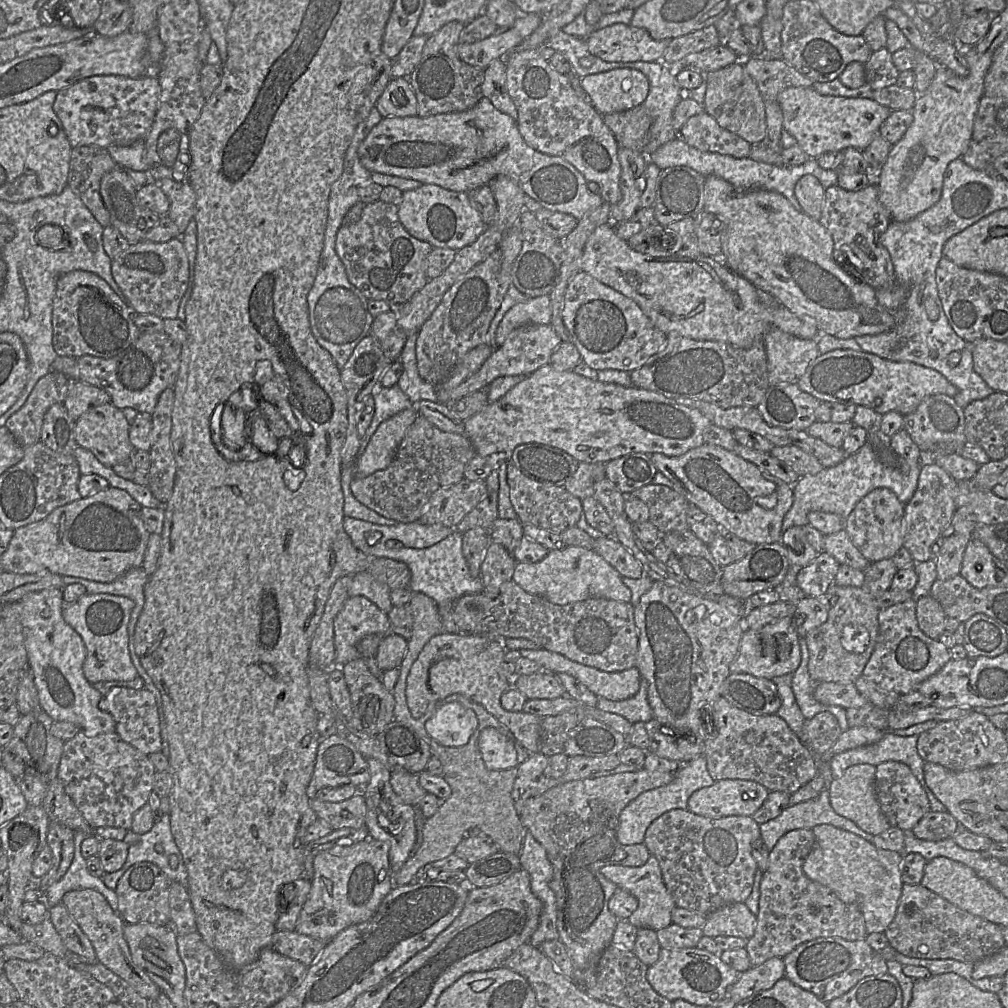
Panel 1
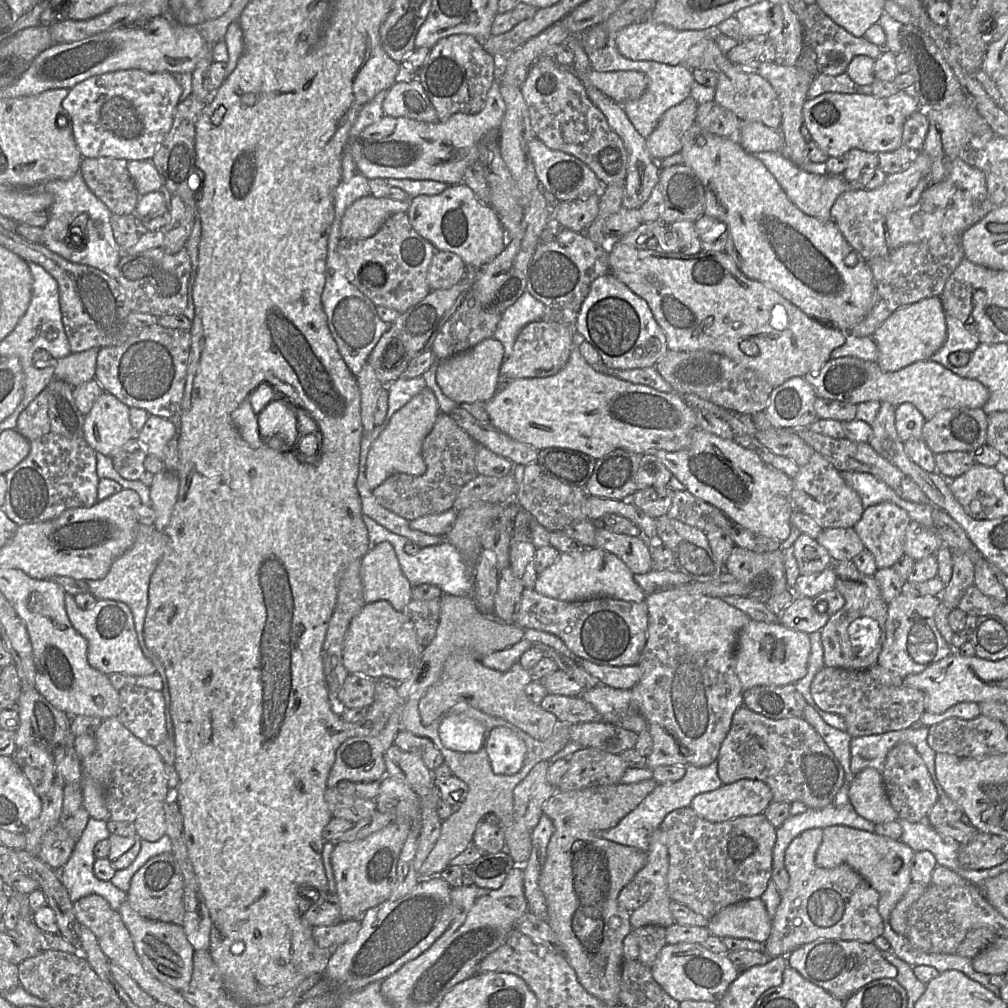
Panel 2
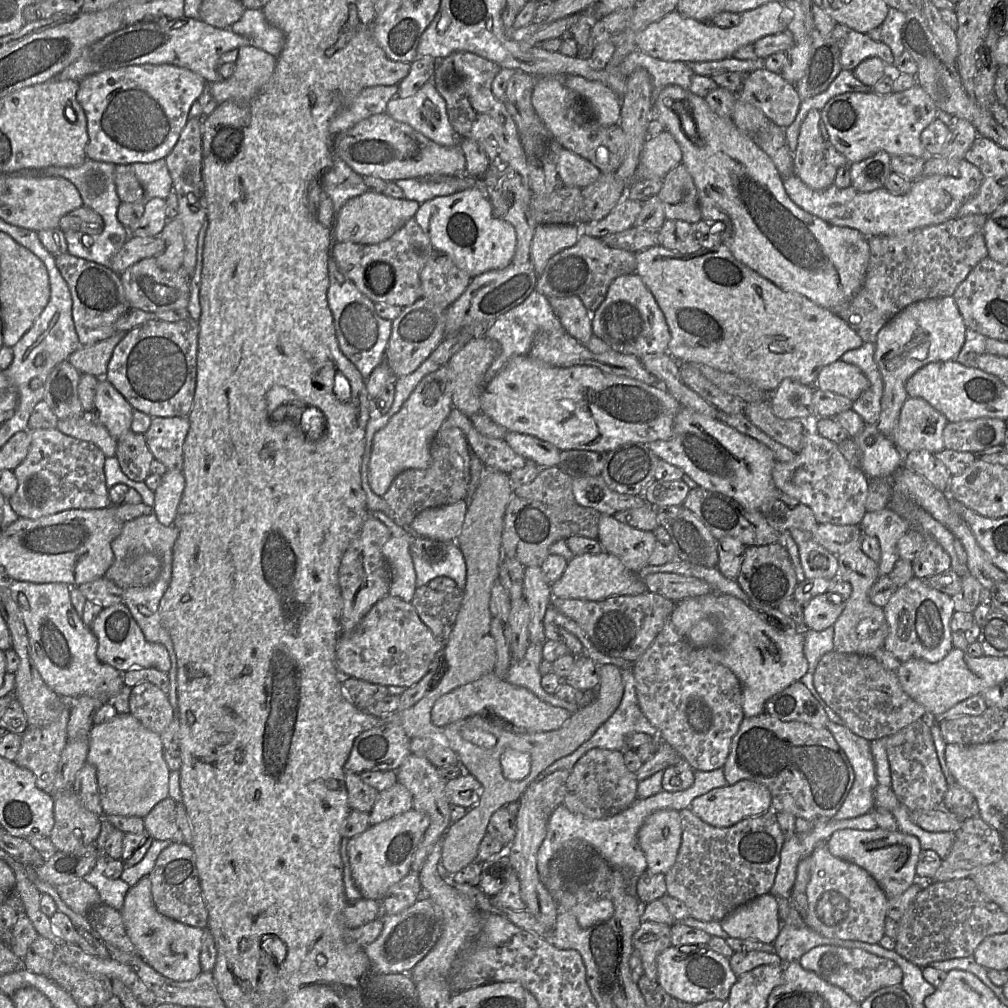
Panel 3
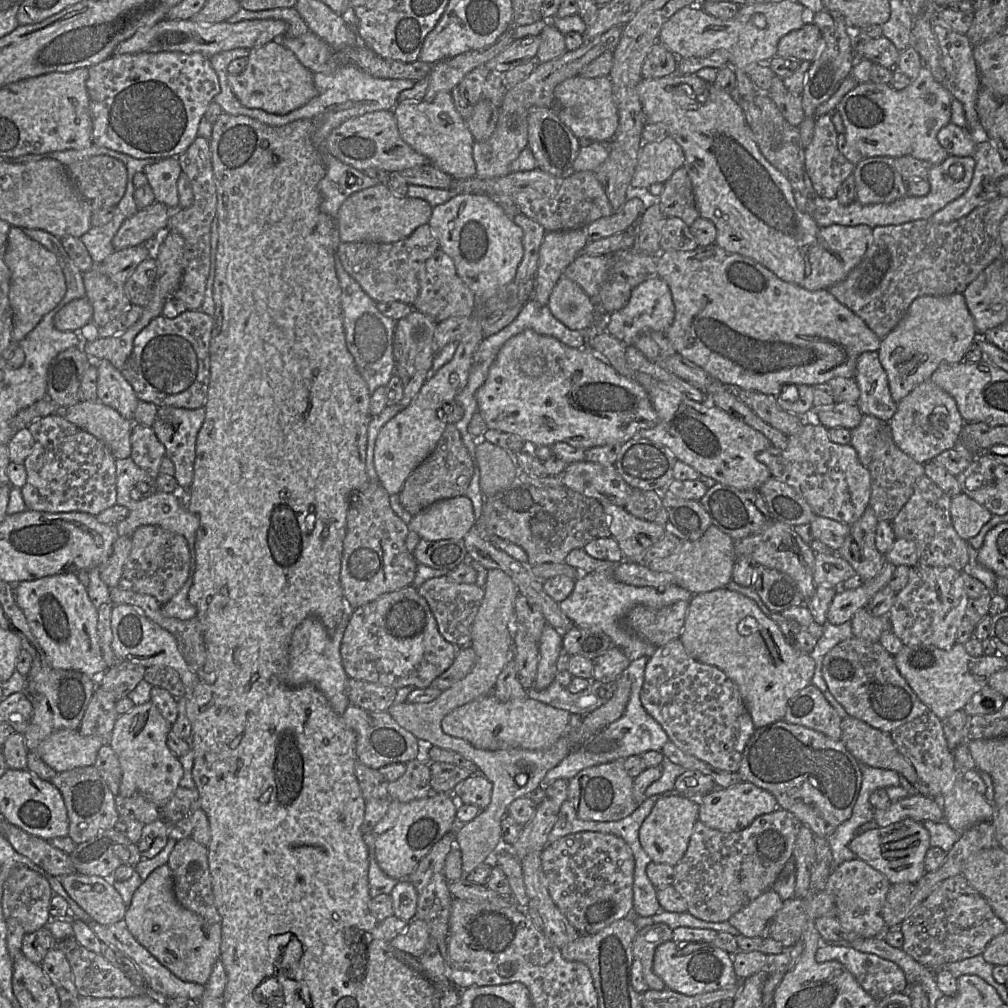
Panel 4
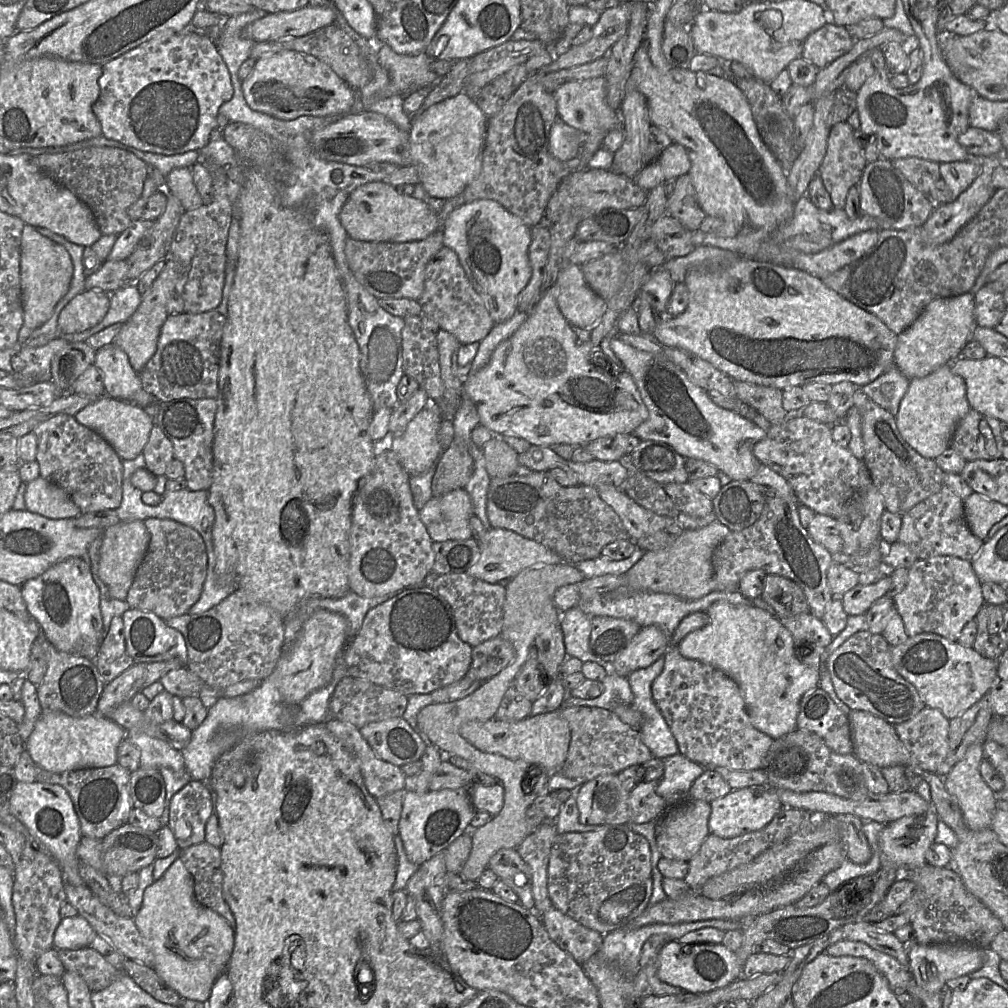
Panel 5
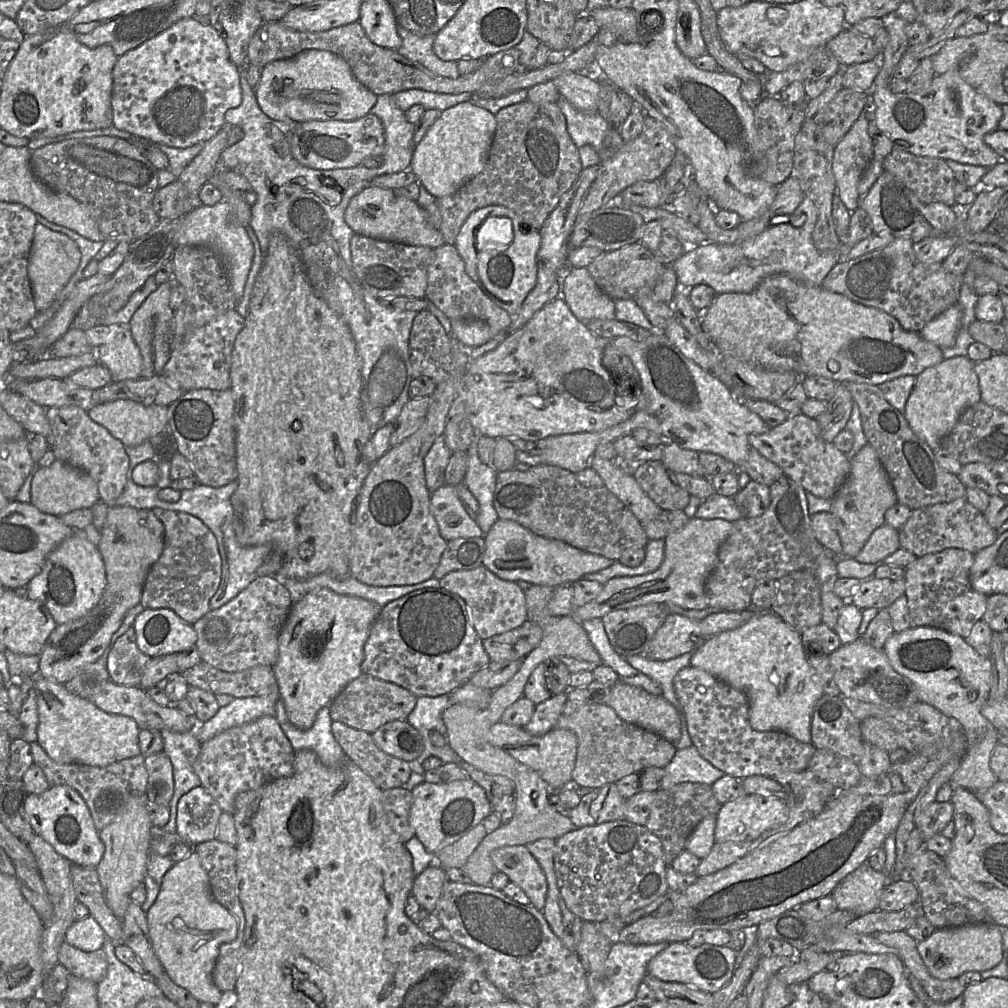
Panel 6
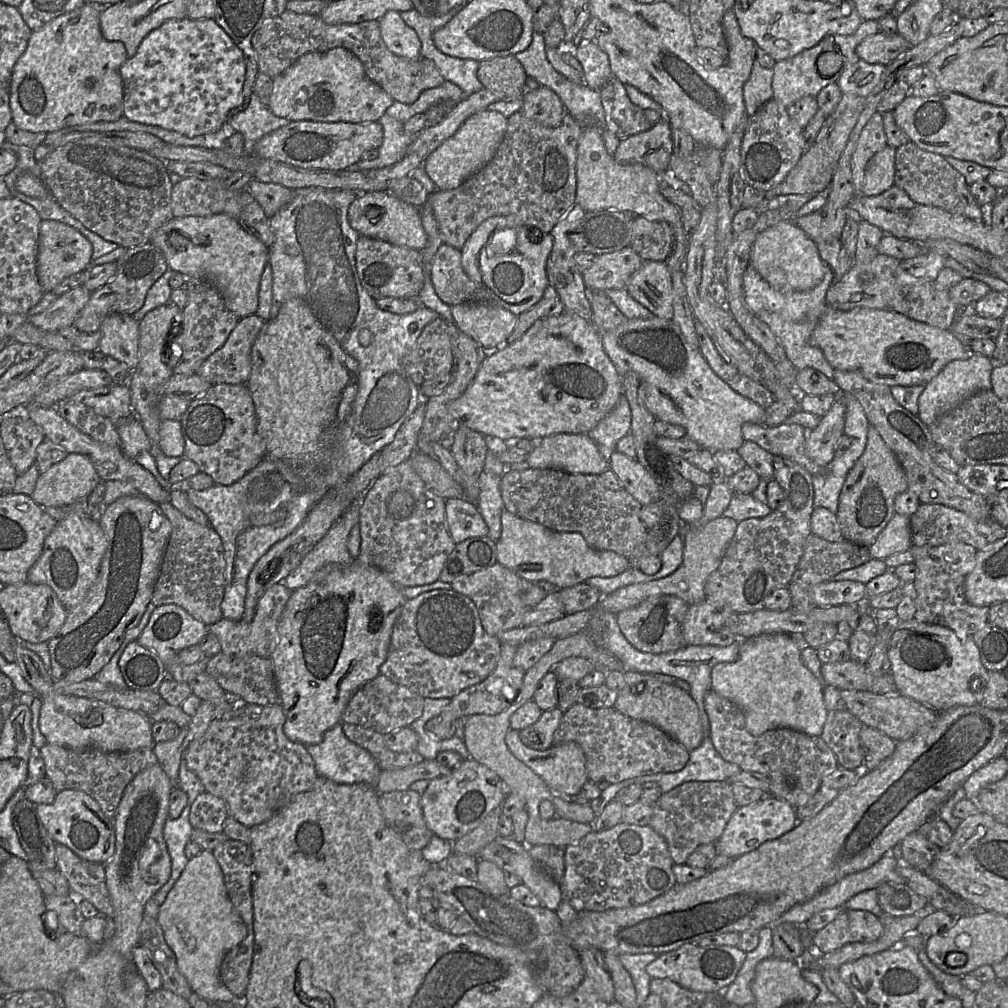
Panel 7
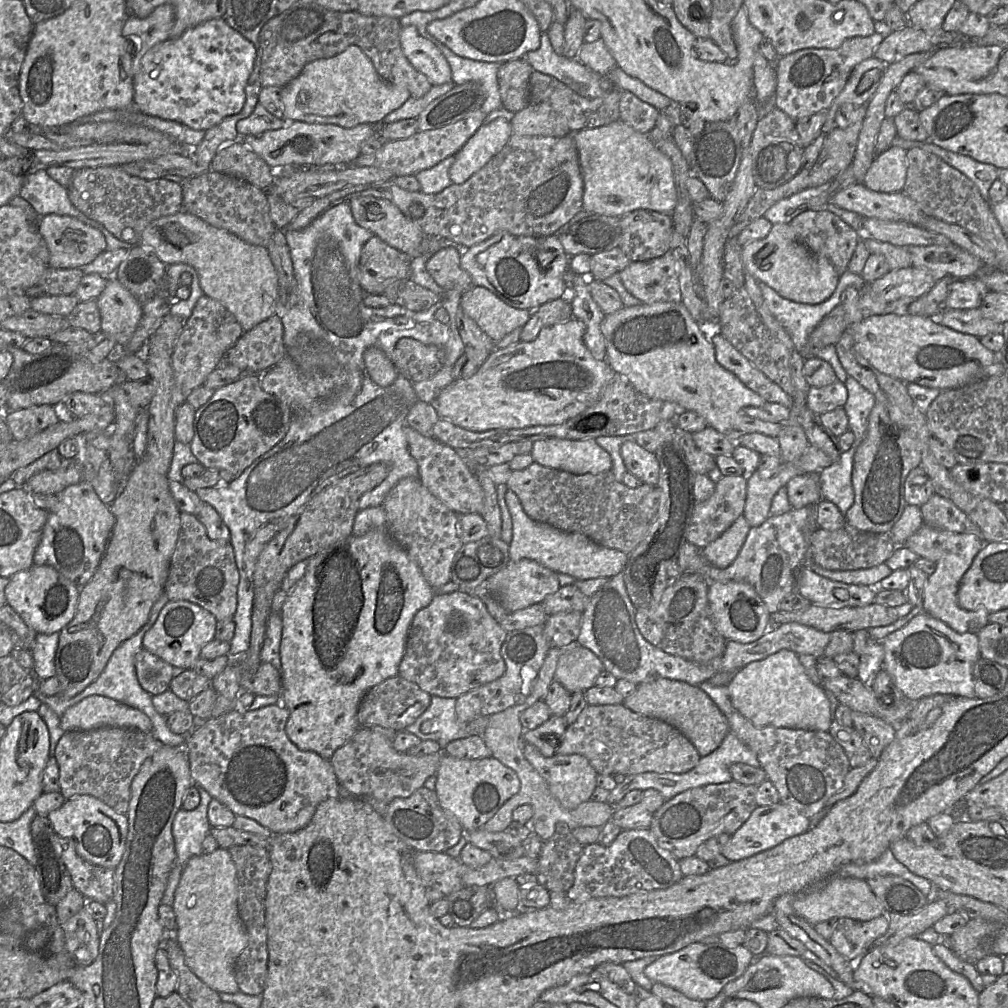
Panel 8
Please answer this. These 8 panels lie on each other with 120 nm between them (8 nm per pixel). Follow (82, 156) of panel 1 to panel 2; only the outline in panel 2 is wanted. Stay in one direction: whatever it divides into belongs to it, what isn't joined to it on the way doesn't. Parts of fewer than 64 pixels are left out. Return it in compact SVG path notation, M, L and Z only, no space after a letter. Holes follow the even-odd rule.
M83 158L79 172L89 189L115 215L136 211L140 198L127 170L126 161L111 158Z

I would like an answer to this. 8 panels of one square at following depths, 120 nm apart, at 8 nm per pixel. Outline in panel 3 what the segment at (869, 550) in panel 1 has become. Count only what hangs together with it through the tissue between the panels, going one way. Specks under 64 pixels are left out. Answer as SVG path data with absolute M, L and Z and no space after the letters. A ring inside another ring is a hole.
M891 508L866 511L859 527L863 535L874 536L879 540L881 559L879 573L889 575L899 557L898 542L910 530L909 523Z

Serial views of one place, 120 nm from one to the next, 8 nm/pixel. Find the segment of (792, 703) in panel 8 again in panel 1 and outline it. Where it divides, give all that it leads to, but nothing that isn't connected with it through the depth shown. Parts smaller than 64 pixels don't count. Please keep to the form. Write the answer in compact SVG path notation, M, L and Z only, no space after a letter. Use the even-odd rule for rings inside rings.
M784 617L759 629L746 629L737 656L730 666L731 673L745 673L772 680L774 677L793 674L800 665L800 638L795 630L794 618Z

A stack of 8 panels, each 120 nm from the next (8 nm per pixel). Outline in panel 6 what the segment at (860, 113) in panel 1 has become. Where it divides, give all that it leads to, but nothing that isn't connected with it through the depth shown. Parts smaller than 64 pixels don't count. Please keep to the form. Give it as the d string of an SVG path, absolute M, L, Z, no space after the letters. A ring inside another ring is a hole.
M890 16L887 22L885 22L889 40L879 58L880 71L869 91L875 127L893 141L894 148L902 149L917 156L953 160L962 164L983 166L988 169L995 166L1001 159L984 142L984 137L986 134L998 130L998 125L1003 115L1002 106L975 90L958 73L948 71L935 76L928 87L913 93L903 92L895 94L889 89L892 73L910 46L906 35L906 28L909 24L909 22L897 16Z

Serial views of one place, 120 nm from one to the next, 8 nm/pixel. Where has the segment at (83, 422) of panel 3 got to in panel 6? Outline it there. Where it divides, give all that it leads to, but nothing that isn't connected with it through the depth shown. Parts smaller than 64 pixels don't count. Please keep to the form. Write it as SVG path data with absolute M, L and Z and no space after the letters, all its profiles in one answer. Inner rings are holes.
M118 399L95 405L87 411L89 417L104 426L125 447L133 447L165 430L168 423L168 406L143 404L130 399Z

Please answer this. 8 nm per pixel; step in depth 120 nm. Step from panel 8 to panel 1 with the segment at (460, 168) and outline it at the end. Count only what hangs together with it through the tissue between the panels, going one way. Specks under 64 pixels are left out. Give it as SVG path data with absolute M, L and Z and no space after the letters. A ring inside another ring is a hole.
M408 78L390 79L375 106L383 118L418 114L417 98Z

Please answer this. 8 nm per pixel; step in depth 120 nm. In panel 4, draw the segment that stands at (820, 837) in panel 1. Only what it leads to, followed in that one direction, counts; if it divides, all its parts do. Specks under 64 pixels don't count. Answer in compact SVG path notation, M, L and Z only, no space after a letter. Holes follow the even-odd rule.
M905 819L886 827L859 832L849 843L849 849L859 860L881 872L891 884L915 884L925 871L925 855L930 846L928 830L921 822Z

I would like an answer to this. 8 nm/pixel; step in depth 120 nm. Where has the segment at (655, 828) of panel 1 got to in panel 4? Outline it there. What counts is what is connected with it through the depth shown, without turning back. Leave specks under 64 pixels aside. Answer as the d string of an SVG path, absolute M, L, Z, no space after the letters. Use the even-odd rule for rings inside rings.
M776 809L759 816L748 827L730 833L711 829L698 820L684 856L674 866L675 877L672 886L686 900L688 912L694 917L714 923L728 921L762 893L771 890L784 866L793 857L801 826L801 821L784 809Z

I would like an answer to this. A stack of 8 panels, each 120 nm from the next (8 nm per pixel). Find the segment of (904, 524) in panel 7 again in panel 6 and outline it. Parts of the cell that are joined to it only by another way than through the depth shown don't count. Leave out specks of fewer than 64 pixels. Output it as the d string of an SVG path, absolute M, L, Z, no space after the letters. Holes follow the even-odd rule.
M883 524L871 534L854 559L860 563L880 564L899 548L899 529Z

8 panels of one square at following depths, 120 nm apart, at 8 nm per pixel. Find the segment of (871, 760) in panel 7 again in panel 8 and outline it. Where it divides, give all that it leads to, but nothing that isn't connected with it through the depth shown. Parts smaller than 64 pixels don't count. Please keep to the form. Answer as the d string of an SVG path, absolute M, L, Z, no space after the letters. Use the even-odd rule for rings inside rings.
M852 711L853 728L862 737L871 758L879 759L894 740L896 727L870 715Z

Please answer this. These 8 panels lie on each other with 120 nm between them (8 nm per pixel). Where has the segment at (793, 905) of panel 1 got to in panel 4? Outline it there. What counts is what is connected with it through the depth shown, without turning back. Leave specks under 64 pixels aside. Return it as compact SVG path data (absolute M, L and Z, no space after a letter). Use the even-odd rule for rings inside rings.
M857 858L843 862L830 873L825 890L834 895L836 918L847 930L861 937L881 937L887 930L882 908L891 883L879 871Z

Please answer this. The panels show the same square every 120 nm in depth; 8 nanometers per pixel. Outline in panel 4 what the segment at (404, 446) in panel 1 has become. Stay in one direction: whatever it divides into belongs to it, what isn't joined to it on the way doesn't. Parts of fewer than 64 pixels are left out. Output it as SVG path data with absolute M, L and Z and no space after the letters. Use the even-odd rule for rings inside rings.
M447 424L432 454L419 465L405 480L399 500L411 515L428 508L435 502L465 495L474 474L474 460L455 424Z

